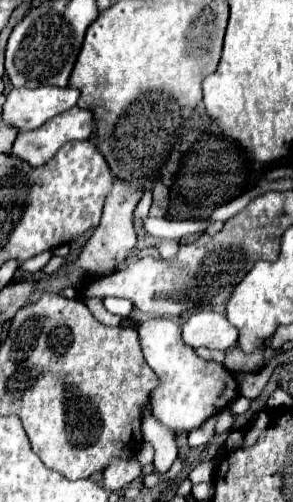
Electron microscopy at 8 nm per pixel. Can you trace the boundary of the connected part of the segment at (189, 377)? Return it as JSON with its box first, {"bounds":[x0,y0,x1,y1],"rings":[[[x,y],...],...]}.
{"bounds":[139,317,239,435],"rings":[[[151,317],[139,325],[139,343],[143,357],[159,377],[159,385],[151,393],[153,417],[175,435],[199,429],[211,415],[221,413],[239,397],[235,375],[221,363],[197,357],[195,349],[183,343],[181,327],[167,317]]]}

